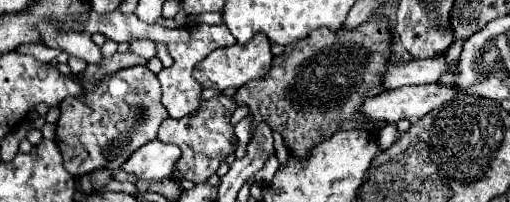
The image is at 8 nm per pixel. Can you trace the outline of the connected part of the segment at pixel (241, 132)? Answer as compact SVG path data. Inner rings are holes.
M248 115L242 119L234 128L235 135L238 137L238 147L235 156L241 158L246 153L246 147L251 136L251 126L253 117Z

